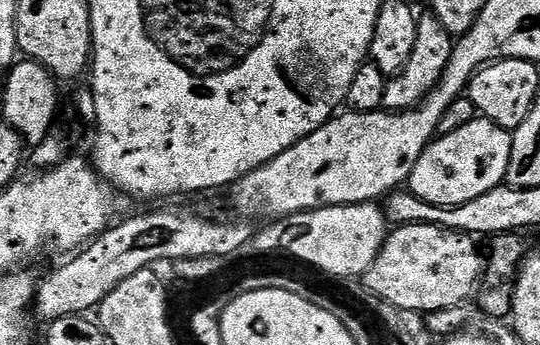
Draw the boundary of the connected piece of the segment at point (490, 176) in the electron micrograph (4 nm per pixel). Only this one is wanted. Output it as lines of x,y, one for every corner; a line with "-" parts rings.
479,115
475,120
457,127
457,131
436,136
417,159
409,182
410,192
425,203
434,205
464,205
485,191
504,184
509,167
512,134

